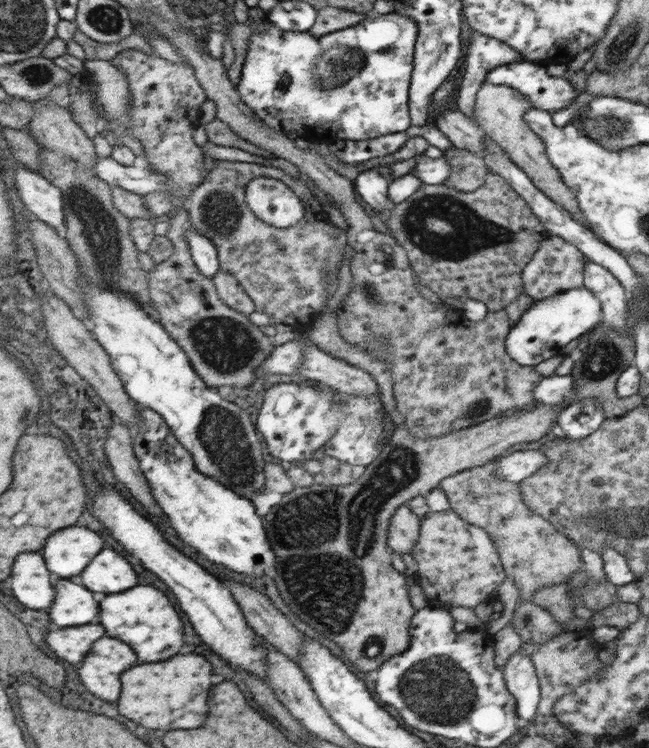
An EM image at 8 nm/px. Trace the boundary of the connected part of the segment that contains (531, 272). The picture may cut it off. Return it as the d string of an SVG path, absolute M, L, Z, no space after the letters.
M549 235L524 269L523 279L527 295L535 300L544 300L554 294L586 286L587 263L588 257L579 247L569 243L564 237Z

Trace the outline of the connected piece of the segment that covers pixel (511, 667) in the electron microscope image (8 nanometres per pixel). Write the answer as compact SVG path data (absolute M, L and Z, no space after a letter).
M518 650L507 660L503 670L506 687L516 699L516 706L519 706L520 718L525 718L532 725L541 700L541 690L531 656Z

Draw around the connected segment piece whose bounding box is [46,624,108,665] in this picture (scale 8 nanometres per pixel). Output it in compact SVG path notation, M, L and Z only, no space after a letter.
M92 624L92 626L48 632L46 642L64 660L77 665L78 662L84 662L84 656L92 652L94 644L106 636L108 636L106 626Z

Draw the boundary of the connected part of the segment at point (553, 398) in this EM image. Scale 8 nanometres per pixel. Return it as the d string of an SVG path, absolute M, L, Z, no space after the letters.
M552 374L544 377L535 387L535 400L548 406L562 406L573 403L575 381L570 375L557 376Z

